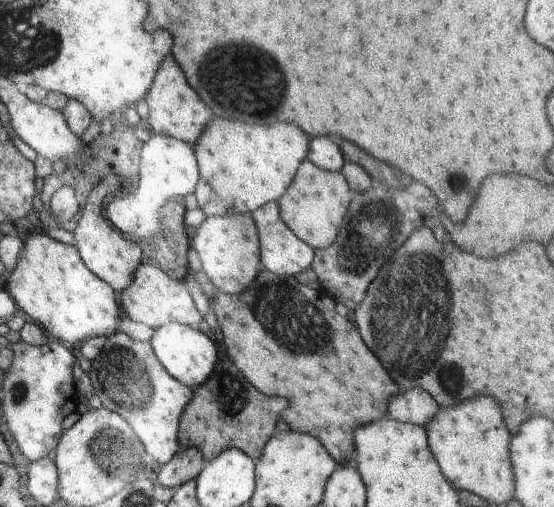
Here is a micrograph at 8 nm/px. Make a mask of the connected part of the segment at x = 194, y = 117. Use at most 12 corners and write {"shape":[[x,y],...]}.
{"shape":[[170,55],[144,98],[154,134],[188,142],[212,111]]}

